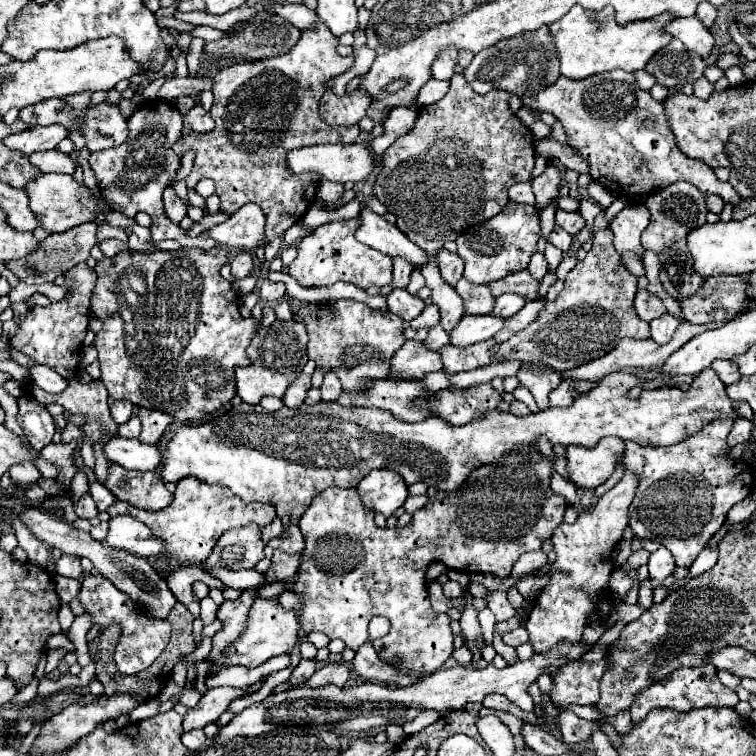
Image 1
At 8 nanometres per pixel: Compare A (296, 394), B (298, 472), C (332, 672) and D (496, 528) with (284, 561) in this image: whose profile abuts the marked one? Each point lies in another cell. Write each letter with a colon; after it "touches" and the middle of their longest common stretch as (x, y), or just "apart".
A: apart
B: apart
C: apart
D: touches (298, 564)

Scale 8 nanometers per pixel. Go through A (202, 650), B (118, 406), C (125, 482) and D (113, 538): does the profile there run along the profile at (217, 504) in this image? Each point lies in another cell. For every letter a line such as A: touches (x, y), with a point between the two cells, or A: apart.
A: apart
B: apart
C: touches (147, 509)
D: touches (148, 527)

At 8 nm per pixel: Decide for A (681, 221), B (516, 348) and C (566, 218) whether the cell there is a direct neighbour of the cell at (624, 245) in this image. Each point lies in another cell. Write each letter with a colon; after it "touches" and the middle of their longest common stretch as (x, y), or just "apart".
A: touches (646, 226)
B: touches (612, 241)
C: apart

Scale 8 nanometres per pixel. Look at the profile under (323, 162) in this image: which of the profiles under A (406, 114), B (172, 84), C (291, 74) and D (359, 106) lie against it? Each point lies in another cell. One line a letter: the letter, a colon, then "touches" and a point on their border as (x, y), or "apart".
A: touches (371, 153)
B: apart
C: touches (308, 146)
D: apart

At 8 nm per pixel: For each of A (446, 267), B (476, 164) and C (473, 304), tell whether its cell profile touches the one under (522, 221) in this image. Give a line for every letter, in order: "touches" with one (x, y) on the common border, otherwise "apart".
A: touches (463, 263)
B: touches (481, 221)
C: touches (475, 282)

